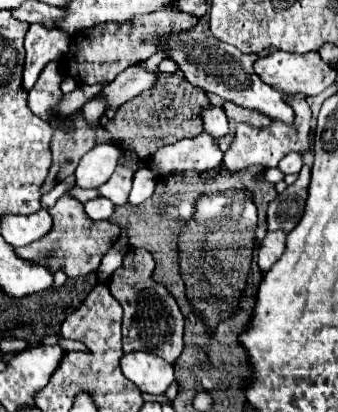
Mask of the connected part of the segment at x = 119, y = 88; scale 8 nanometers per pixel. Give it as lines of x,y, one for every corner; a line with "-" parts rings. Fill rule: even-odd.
135,63
131,67
127,67
121,75
117,75
115,81
111,81
105,87
105,95
109,95
109,107
105,111
115,111
119,109
123,103
127,103
129,99
133,99
135,95
147,91
149,87
153,87
157,73
149,73
141,67
141,63

